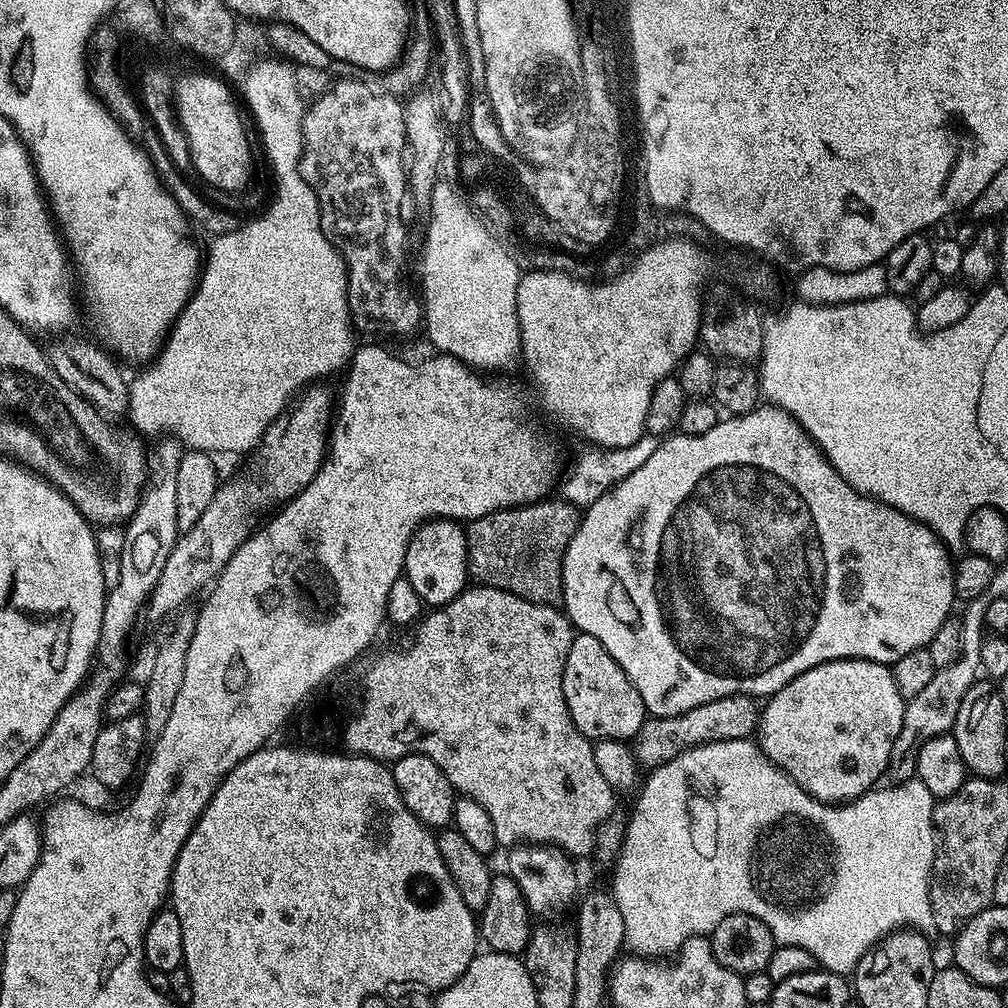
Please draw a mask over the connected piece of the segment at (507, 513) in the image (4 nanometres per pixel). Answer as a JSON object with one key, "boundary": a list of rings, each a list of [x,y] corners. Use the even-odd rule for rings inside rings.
{"boundary":[[[545,498],[519,508],[503,508],[467,521],[468,574],[477,585],[501,588],[535,604],[551,608],[564,603],[564,555],[580,525],[581,509],[563,498]]]}

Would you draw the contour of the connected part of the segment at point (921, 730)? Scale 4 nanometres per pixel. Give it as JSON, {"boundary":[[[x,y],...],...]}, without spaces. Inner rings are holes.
{"boundary":[[[983,599],[973,600],[967,605],[968,608],[962,615],[962,650],[958,659],[945,668],[936,669],[934,678],[930,678],[930,683],[914,694],[912,700],[907,701],[904,706],[904,717],[902,718],[902,730],[898,730],[898,738],[890,750],[890,762],[888,763],[887,779],[893,785],[902,784],[905,780],[915,777],[918,766],[918,750],[930,742],[930,738],[942,736],[952,731],[952,724],[956,721],[958,706],[962,706],[962,698],[966,698],[966,690],[970,690],[972,685],[977,683],[981,675],[980,667],[980,642],[982,639],[982,629],[984,622]]]}

